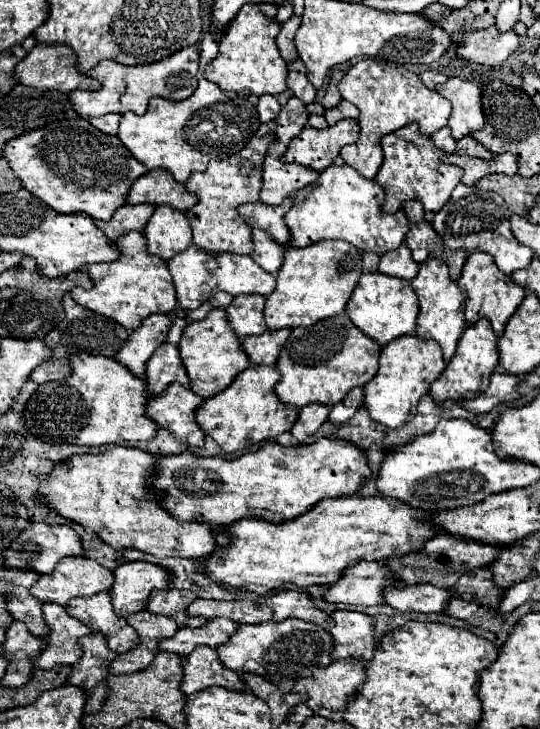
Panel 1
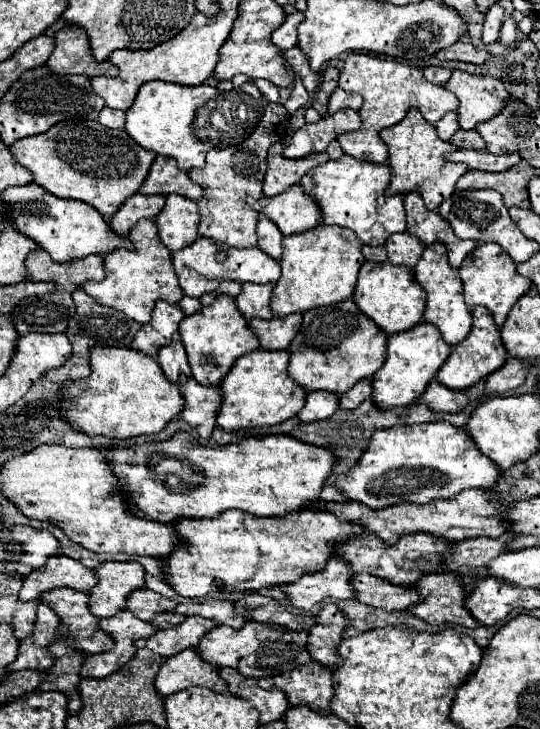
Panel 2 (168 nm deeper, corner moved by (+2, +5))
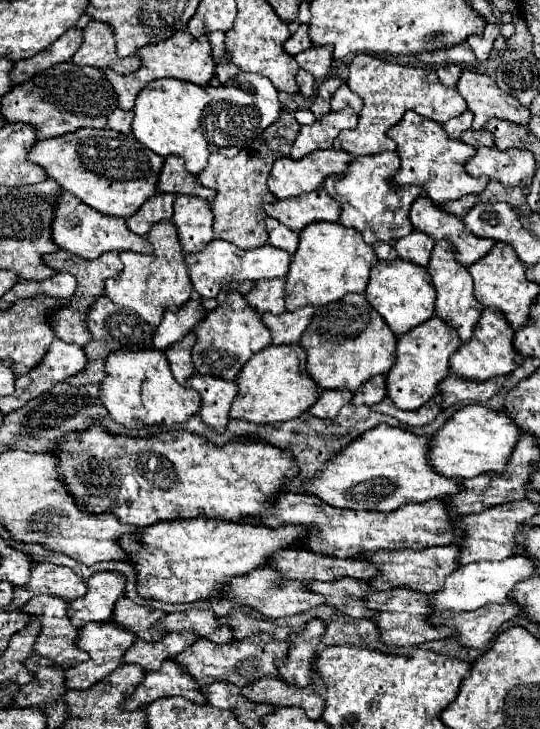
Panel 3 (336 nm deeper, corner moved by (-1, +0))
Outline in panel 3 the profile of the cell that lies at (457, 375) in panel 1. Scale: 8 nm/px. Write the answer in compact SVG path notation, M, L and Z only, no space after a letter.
M485 308L475 326L475 334L467 344L461 344L459 350L449 358L451 370L467 380L489 380L493 376L507 376L517 368L517 352L513 348L513 330L509 328L503 314L495 308Z

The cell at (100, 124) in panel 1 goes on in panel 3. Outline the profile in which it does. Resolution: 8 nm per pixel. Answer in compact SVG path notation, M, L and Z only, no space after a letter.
M115 110L109 118L107 118L107 128L117 130L121 134L129 134L131 132L131 122L133 122L133 112L123 112L123 110Z

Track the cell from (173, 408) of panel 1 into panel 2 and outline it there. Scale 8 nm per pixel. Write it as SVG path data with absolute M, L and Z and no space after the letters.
M182 377L178 385L186 401L180 417L184 417L200 433L200 437L210 439L216 427L216 415L222 403L220 387L204 387L192 377Z

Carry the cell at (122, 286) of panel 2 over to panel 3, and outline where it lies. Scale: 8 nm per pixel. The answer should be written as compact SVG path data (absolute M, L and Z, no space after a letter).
M169 220L151 226L147 240L153 244L153 254L137 254L137 252L121 252L123 270L105 282L105 296L117 306L133 310L137 316L145 318L151 326L157 326L163 318L163 310L177 312L191 298L191 282L187 274L187 266L183 260L183 250L177 238L177 230Z

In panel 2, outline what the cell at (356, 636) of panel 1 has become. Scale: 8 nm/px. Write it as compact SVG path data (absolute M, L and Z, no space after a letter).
M326 603L322 611L316 615L316 623L308 631L306 651L322 667L334 669L338 665L336 647L338 641L344 639L344 627L346 617L342 617L342 613L338 613L338 609L334 609L332 603Z

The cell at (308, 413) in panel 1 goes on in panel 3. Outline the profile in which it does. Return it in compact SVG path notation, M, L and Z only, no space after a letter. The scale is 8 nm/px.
M323 390L321 396L317 398L317 402L311 406L311 414L317 418L337 418L339 410L349 404L353 398L353 394L349 390Z

